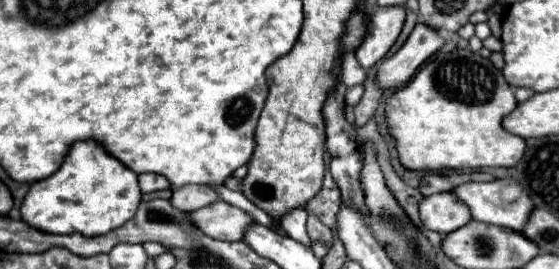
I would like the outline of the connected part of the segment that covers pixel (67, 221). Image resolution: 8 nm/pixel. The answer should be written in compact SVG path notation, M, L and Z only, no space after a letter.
M78 141L54 175L30 185L20 207L20 215L28 227L42 233L80 233L84 237L96 237L134 217L140 199L142 193L136 173L130 173L130 169L120 161L114 161L104 149L98 149L98 145Z

